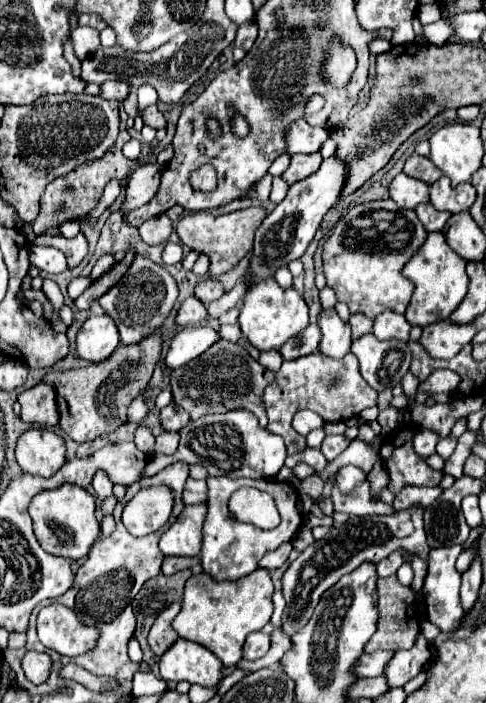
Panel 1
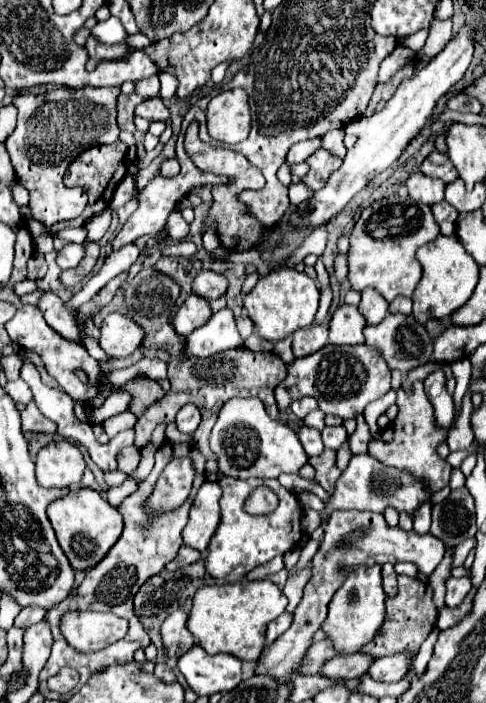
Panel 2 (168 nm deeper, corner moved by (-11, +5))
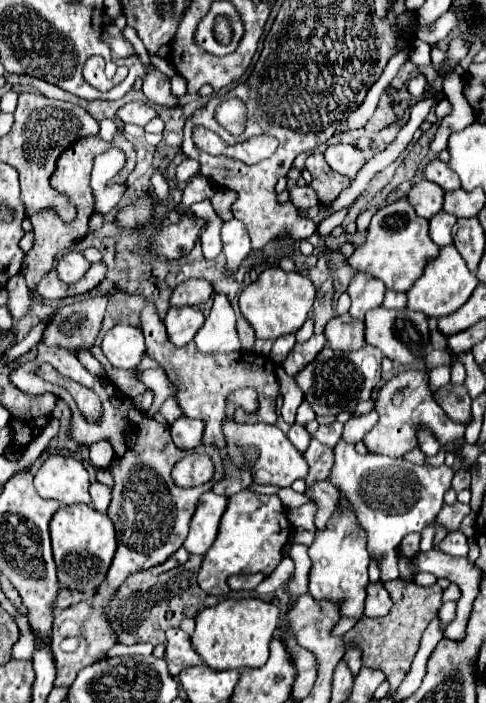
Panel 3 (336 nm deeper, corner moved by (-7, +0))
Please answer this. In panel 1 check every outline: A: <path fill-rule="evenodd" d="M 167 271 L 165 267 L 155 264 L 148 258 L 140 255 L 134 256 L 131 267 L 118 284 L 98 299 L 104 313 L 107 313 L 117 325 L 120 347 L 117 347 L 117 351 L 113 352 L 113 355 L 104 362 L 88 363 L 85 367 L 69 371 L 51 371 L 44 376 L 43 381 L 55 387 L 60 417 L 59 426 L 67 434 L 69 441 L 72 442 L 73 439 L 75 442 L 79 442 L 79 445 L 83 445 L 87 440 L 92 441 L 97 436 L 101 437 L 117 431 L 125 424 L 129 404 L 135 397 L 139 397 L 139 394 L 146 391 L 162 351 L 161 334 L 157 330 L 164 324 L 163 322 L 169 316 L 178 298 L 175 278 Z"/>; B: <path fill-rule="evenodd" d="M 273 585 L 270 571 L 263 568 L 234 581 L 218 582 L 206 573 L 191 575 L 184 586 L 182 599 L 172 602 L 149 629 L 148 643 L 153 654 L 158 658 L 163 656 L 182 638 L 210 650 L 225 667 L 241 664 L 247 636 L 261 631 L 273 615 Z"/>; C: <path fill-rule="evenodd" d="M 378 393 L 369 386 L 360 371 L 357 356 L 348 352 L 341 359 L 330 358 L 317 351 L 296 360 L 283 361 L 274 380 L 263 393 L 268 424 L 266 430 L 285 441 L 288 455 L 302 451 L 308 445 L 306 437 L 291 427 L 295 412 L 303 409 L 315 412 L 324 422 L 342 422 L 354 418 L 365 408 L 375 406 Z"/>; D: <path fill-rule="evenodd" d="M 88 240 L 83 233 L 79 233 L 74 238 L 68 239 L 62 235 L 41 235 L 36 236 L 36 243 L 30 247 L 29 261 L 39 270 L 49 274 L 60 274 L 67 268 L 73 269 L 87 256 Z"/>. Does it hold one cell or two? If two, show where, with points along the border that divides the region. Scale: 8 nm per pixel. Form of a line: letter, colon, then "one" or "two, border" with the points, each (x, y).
A: two, border (156, 332), (147, 335), (135, 343), (121, 344)
B: two, border (181, 600), (179, 611), (170, 624), (180, 637)
C: one
D: two, border (35, 244), (46, 244), (56, 247), (64, 256), (68, 267)

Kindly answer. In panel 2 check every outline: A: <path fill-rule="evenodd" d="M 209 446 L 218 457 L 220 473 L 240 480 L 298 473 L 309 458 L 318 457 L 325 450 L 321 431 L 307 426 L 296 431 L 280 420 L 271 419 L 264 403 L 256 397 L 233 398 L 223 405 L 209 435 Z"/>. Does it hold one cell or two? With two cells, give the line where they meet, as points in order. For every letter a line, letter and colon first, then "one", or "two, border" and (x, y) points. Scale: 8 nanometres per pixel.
A: two, border (297, 431), (296, 433), (303, 451), (309, 457)

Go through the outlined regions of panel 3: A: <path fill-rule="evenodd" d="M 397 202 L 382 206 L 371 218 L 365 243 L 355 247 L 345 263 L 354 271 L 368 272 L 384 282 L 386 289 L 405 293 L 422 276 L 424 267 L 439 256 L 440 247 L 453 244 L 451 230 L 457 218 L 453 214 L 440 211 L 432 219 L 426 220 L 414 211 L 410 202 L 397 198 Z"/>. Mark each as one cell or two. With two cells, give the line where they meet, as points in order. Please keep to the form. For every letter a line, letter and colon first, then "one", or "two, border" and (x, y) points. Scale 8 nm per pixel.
A: two, border (429, 221), (429, 237), (439, 247)

